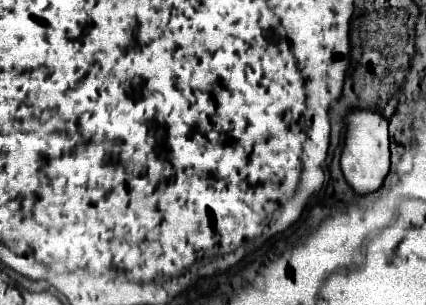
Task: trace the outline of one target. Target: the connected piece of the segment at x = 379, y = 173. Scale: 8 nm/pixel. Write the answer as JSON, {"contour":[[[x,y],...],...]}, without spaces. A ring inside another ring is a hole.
{"contour":[[[350,110],[344,118],[346,124],[346,142],[342,148],[340,166],[346,176],[346,182],[358,192],[368,194],[382,186],[388,170],[390,170],[390,142],[388,142],[388,120],[372,110]]]}

